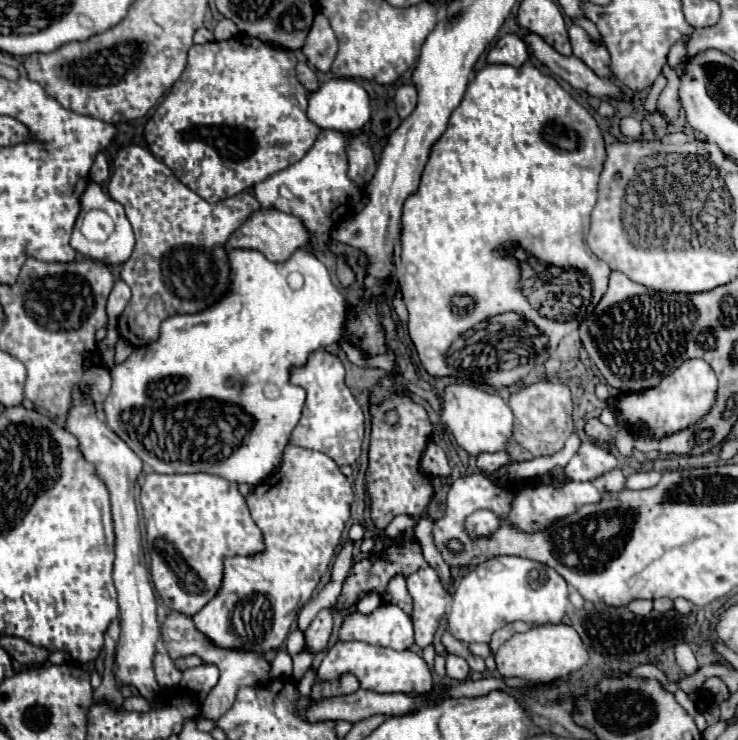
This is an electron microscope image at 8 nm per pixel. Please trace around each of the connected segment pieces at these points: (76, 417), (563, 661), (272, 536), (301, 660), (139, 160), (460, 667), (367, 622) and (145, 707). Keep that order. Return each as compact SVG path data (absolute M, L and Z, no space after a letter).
M74 392L74 406L68 414L66 420L66 428L68 432L72 432L78 442L80 442L80 452L84 454L84 458L92 464L96 464L96 470L100 474L100 478L104 480L108 492L110 492L110 502L112 502L112 518L114 518L114 532L116 532L116 562L114 562L114 586L118 590L118 606L120 606L120 640L116 646L116 680L120 682L120 686L136 686L140 690L140 694L144 698L154 698L160 690L156 676L154 676L154 656L156 656L156 642L160 640L160 624L156 620L156 598L154 598L154 590L150 586L150 578L148 578L148 568L144 562L144 550L142 550L142 542L140 542L140 528L138 528L138 512L136 512L136 502L134 502L134 484L138 474L142 472L142 460L102 422L96 418L96 410L90 398L86 398L80 392Z
M546 624L534 626L524 634L514 634L508 642L504 642L494 654L498 672L504 678L522 678L528 682L550 682L564 680L574 670L582 668L588 662L588 652L578 636L578 632L568 624Z
M288 446L278 472L274 472L268 480L258 484L250 496L246 496L250 514L264 532L266 550L254 558L226 558L220 592L192 618L194 624L198 624L198 632L210 636L218 648L242 648L244 652L258 654L280 648L290 634L302 600L314 592L334 556L336 546L340 544L342 530L350 518L352 496L350 482L332 458L322 452Z
M302 650L300 654L296 654L296 656L294 656L294 670L292 670L292 678L294 678L296 682L302 678L302 672L306 672L306 670L310 668L312 660L314 660L314 656L312 656L310 652L306 652L306 650Z
M128 146L118 150L114 160L114 172L108 184L108 194L126 208L126 216L136 236L134 252L122 264L120 270L120 278L130 286L132 298L122 316L118 318L118 334L138 348L158 340L160 324L166 318L174 314L202 312L230 292L230 262L226 242L254 212L260 210L260 204L248 192L240 192L232 198L210 204L202 200L202 196L186 188L170 172L170 168L166 168L166 164L162 164L148 148L142 146Z
M448 654L448 658L446 658L446 672L448 672L448 678L462 682L462 680L466 680L470 676L470 666L468 666L468 662L464 658Z
M380 604L368 616L360 612L344 616L340 640L360 640L374 646L406 650L414 644L414 630L410 616L404 614L398 606Z
M132 696L124 700L124 708L127 711L132 711L132 708L138 708L141 712L149 712L151 707L146 699L141 696Z

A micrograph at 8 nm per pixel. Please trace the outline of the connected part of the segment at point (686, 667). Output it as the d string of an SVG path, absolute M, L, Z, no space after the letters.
M680 642L674 648L675 658L678 666L686 676L691 676L698 670L696 657L689 644Z

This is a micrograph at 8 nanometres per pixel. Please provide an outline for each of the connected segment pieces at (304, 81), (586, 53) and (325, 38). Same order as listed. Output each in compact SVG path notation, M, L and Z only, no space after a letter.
M300 62L300 64L296 66L296 74L298 74L298 80L300 80L300 84L302 84L306 90L310 90L310 92L316 92L316 90L320 88L320 82L318 82L318 78L316 78L314 70L312 70L308 64Z
M572 24L568 28L568 34L570 34L570 42L572 42L572 48L574 48L574 56L580 58L588 68L592 68L598 76L604 76L604 78L612 78L612 72L610 72L610 56L608 56L608 50L604 44L596 44L590 40L590 36L586 34L584 28Z
M316 14L314 18L314 26L306 38L306 44L302 48L304 56L308 58L308 64L322 70L322 72L328 72L332 62L334 62L334 56L336 56L336 50L338 50L338 42L336 42L336 34L334 30L330 28L328 24L328 18L324 14Z

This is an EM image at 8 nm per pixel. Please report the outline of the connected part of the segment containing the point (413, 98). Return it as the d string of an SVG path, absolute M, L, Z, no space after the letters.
M400 86L396 90L396 96L394 96L394 104L398 108L398 114L400 118L406 118L414 112L416 104L418 104L418 92L414 86Z

